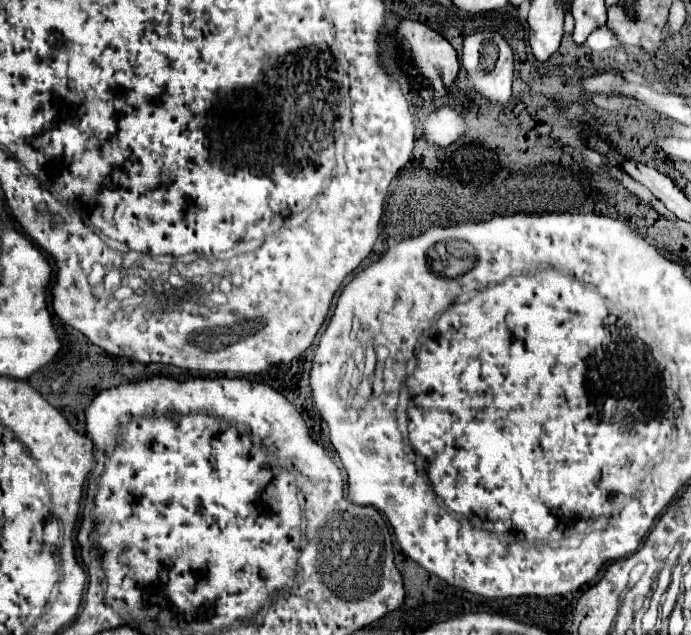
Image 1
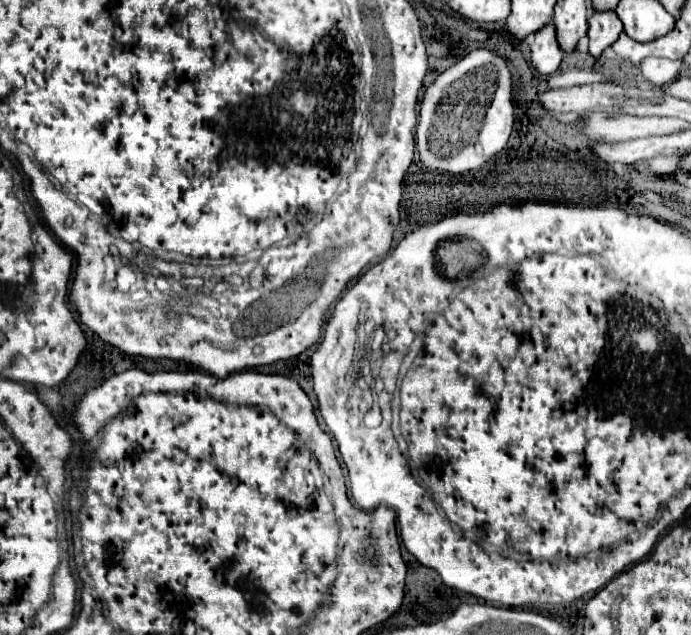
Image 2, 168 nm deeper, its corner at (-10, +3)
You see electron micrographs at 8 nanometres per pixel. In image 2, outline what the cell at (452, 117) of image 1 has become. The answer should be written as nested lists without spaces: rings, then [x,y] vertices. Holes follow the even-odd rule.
[[[488,49],[468,53],[462,61],[440,73],[420,101],[416,127],[420,163],[450,175],[480,169],[506,147],[514,123],[512,113],[512,77],[506,59]]]

